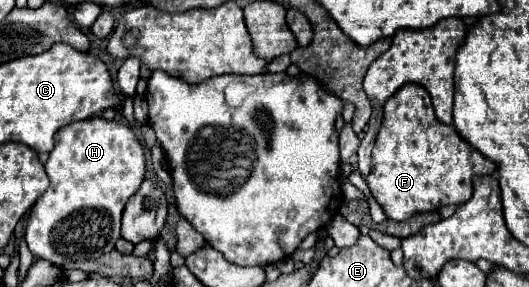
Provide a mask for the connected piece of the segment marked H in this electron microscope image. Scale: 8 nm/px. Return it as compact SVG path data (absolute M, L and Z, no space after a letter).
M100 117L72 123L60 131L56 147L50 151L46 161L46 173L50 187L36 201L30 211L24 239L28 249L38 259L46 259L54 265L66 263L70 259L98 259L114 249L114 243L120 239L120 217L126 201L140 189L146 173L146 155L134 131L118 121L106 121Z

